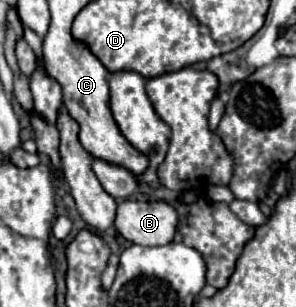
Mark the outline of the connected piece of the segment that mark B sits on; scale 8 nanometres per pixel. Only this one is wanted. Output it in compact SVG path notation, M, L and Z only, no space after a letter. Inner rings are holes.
M127 199L117 205L115 229L129 243L167 245L173 241L177 223L175 209L165 201L141 203Z

